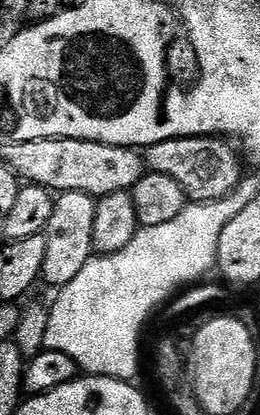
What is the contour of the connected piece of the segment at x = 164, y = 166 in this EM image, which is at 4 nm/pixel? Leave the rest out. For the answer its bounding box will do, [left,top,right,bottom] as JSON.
[143,136,242,203]

